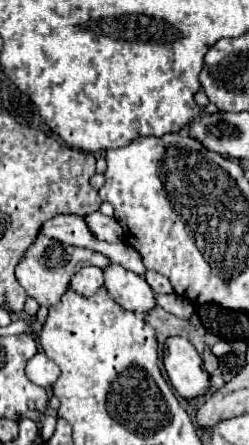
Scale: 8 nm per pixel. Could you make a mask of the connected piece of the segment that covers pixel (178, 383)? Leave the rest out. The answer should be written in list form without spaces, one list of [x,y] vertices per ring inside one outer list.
[[[171,337],[165,343],[163,365],[173,387],[183,399],[195,399],[211,389],[211,377],[203,367],[201,355],[185,337]]]

